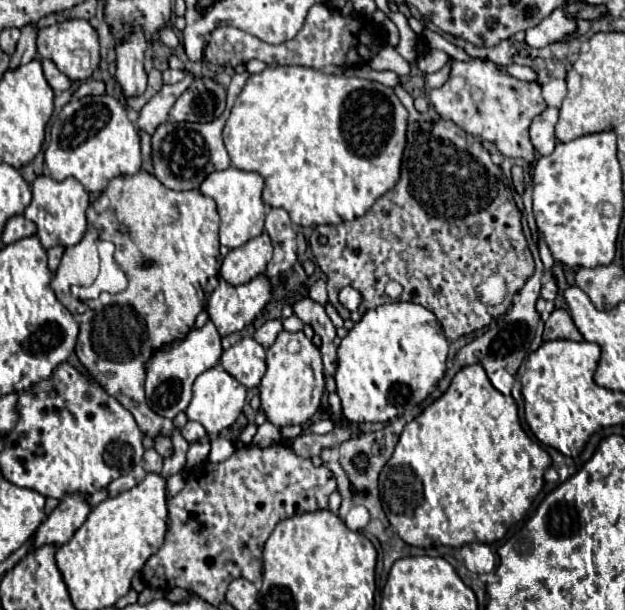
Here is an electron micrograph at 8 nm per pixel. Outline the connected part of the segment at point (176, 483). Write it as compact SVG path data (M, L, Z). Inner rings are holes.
M180 473L167 479L167 490L169 495L175 496L183 487L185 487L185 479Z

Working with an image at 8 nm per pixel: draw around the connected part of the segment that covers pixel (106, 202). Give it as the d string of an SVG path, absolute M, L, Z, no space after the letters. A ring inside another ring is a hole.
M147 171L121 175L111 179L107 189L89 205L87 237L83 235L77 245L65 249L65 259L61 259L59 269L51 281L51 289L55 291L57 299L73 315L77 313L81 301L73 301L75 297L71 295L71 287L89 287L95 281L99 273L95 239L107 239L115 245L115 261L123 273L127 273L129 287L127 291L111 297L111 301L87 303L87 309L75 315L79 323L75 353L79 361L89 369L91 377L125 409L131 411L139 429L147 437L171 437L173 421L153 413L145 401L145 363L155 349L175 339L183 339L193 327L195 317L203 311L203 289L210 277L218 275L222 258L219 252L219 215L215 201L203 197L199 191L175 193ZM121 225L127 225L129 233L121 233ZM117 311L123 317L127 313L133 319L115 319Z

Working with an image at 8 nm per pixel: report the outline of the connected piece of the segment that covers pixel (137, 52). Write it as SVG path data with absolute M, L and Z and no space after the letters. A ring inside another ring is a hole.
M135 29L127 41L117 47L117 71L115 81L121 85L125 97L139 97L147 87L147 75L143 71L143 57L149 43L141 29Z

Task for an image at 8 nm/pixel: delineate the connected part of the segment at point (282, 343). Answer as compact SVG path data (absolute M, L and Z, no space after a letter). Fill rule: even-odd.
M281 331L267 353L267 373L259 385L259 397L261 397L259 411L263 411L267 421L277 427L303 425L319 409L323 393L325 393L325 381L323 381L323 363L319 349L303 335L303 331L299 333ZM291 339L297 339L301 343L299 353L287 351L287 343Z

